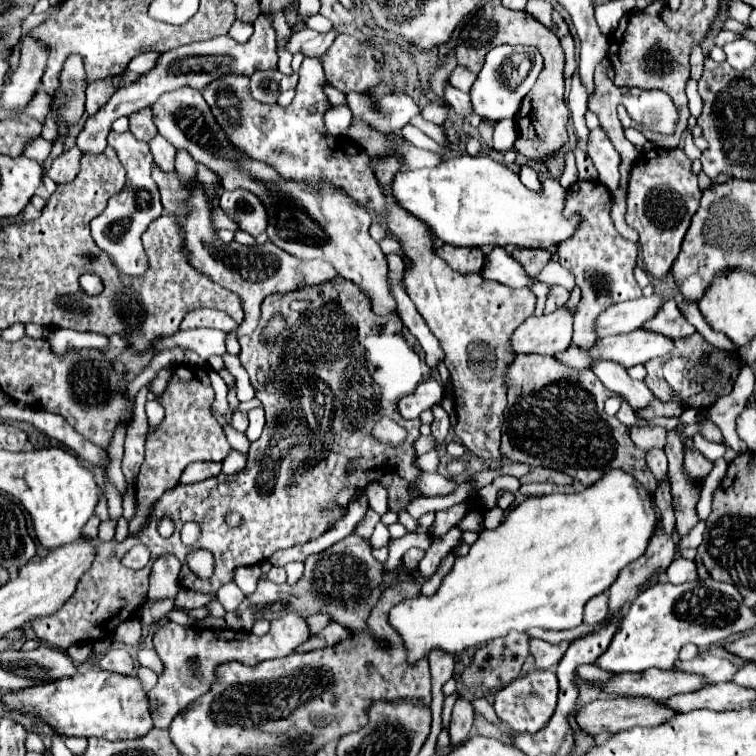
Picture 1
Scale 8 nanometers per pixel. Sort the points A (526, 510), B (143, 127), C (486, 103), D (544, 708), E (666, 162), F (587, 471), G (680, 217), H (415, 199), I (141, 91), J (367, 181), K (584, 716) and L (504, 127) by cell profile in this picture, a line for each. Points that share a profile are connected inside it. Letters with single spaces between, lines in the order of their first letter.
A
B
C
D
E G
F
H
I
J
K
L

